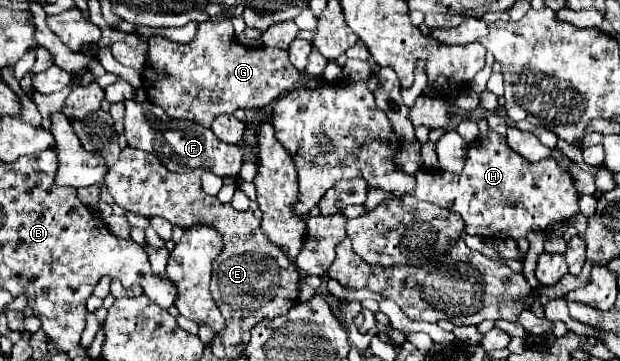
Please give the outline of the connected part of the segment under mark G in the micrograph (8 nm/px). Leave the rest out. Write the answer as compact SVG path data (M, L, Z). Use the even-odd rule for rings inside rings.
M229 19L214 23L206 21L197 27L197 37L191 43L175 43L161 33L149 35L149 55L143 71L143 89L151 103L159 105L171 119L187 119L203 127L211 127L213 119L219 115L231 115L235 109L265 107L275 101L283 91L291 91L301 83L301 73L291 65L287 51L283 49L251 49L235 41L235 32Z

